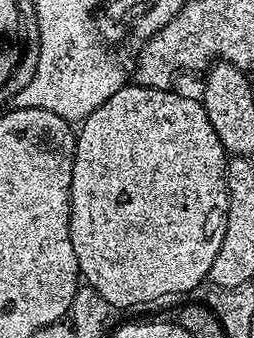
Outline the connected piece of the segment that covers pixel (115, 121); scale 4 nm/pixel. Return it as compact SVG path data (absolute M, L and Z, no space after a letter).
M125 83L78 125L71 171L69 234L79 274L86 287L97 290L115 310L198 289L210 277L213 258L221 250L229 210L225 182L229 153L221 146L202 99L134 83Z

